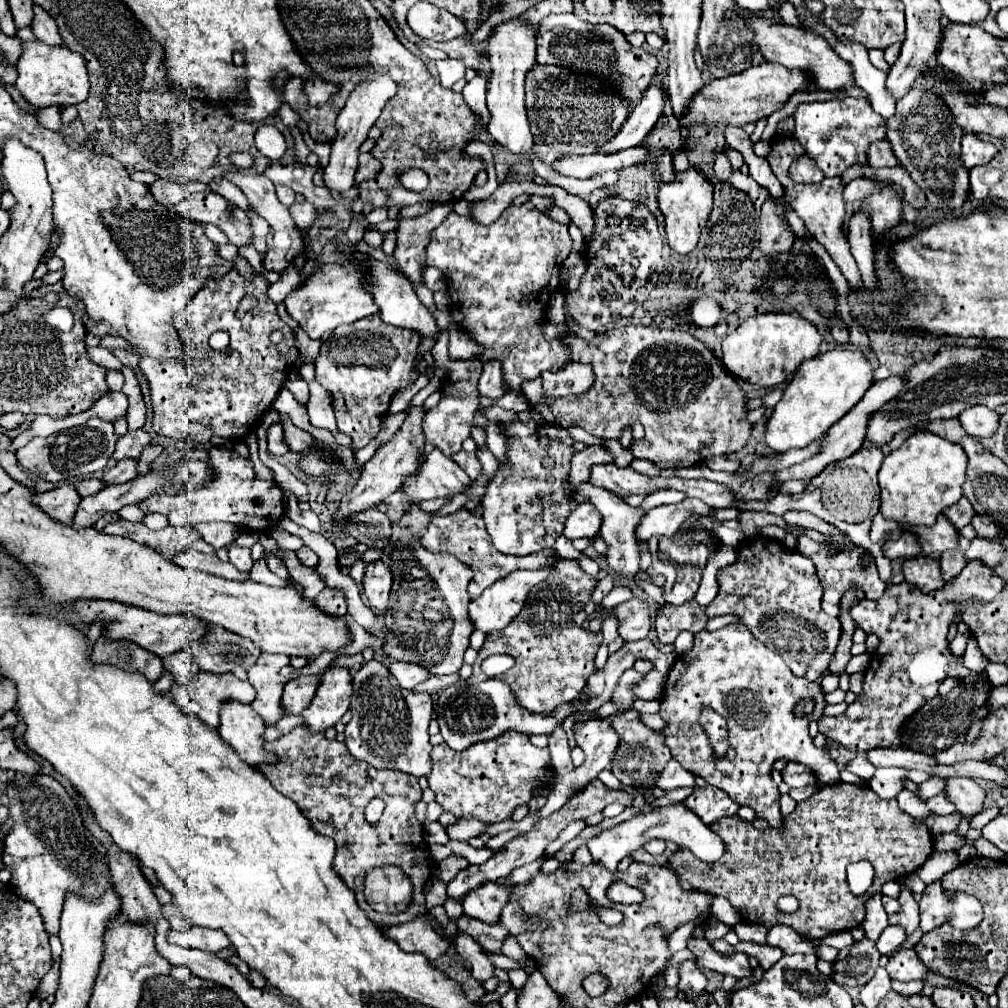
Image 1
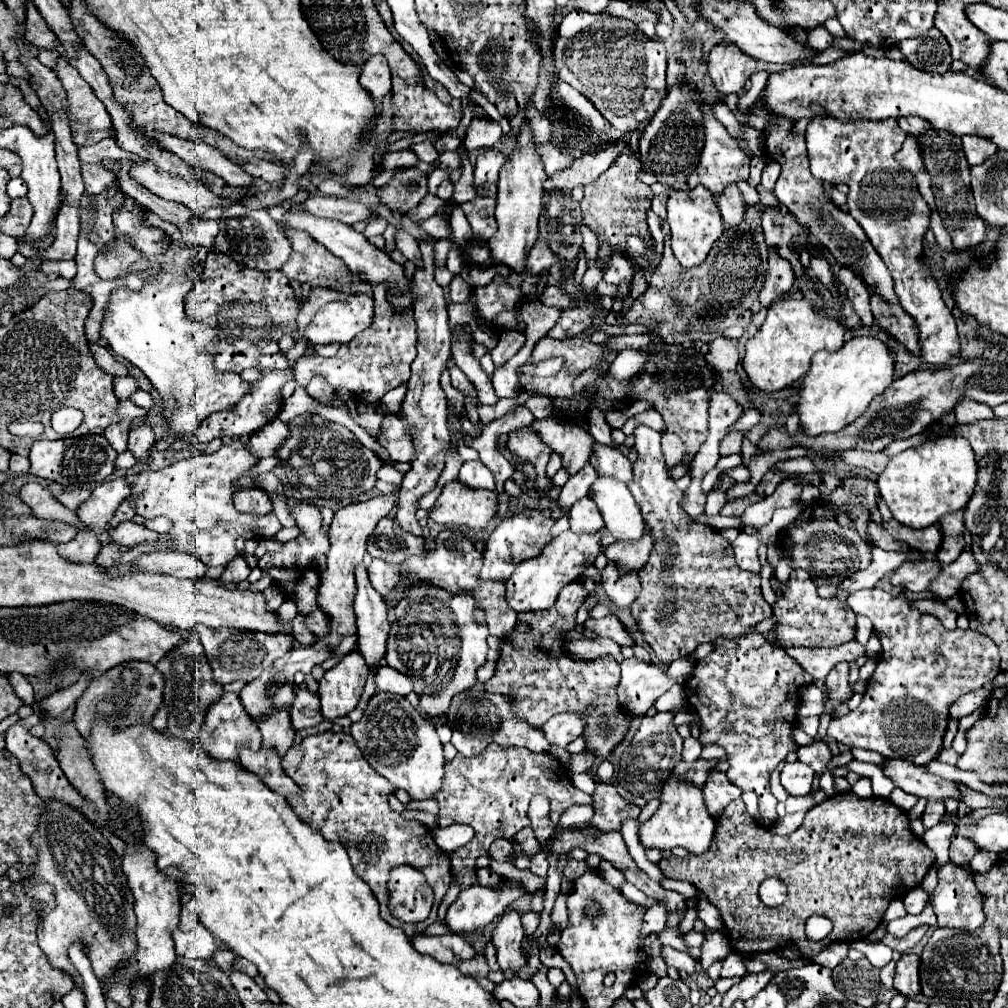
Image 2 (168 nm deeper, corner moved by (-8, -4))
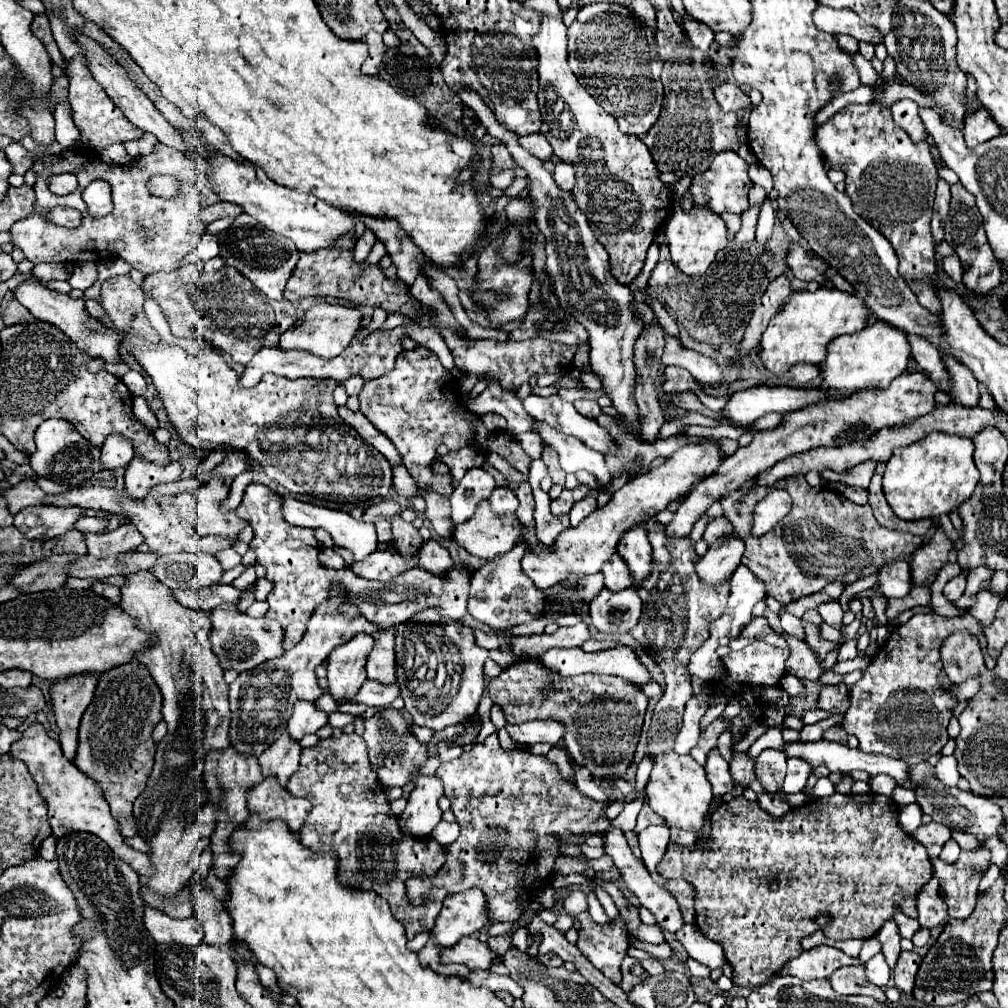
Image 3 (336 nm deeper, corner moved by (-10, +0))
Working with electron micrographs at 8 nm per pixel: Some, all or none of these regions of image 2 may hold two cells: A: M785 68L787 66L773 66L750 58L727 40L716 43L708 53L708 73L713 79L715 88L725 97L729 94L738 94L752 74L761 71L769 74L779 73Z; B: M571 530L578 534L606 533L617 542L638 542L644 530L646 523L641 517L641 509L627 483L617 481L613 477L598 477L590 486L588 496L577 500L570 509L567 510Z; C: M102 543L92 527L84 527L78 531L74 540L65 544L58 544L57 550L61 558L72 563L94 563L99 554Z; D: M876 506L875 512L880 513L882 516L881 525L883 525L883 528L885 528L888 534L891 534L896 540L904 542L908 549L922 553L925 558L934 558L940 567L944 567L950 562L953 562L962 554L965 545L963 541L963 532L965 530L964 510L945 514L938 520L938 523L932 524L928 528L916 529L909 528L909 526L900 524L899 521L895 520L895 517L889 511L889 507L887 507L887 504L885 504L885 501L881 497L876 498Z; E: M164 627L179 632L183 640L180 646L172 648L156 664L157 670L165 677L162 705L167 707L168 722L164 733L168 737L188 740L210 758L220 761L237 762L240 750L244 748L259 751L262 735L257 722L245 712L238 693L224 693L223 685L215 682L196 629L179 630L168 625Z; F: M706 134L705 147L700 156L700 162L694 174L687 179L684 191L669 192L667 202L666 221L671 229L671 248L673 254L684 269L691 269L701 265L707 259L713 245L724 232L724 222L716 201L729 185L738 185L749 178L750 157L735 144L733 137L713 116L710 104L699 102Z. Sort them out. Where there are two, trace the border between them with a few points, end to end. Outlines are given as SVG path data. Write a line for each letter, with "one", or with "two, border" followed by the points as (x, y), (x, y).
A: one
B: two, border (588, 496), (594, 501), (607, 531)
C: one
D: two, border (937, 524), (940, 526), (942, 536), (940, 546), (933, 557)
E: two, border (224, 693), (205, 712), (204, 718), (201, 721), (201, 727), (197, 732), (198, 746)
F: two, border (687, 188), (698, 184), (704, 185), (716, 200)

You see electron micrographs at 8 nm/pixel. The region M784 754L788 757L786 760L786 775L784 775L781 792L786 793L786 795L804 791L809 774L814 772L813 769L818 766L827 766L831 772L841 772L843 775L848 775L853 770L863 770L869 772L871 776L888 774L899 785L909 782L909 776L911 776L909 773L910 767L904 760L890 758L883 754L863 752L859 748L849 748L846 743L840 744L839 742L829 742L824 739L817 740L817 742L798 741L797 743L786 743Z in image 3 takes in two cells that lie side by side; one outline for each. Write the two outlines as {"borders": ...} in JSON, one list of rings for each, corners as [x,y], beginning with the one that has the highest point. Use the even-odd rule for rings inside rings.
{"borders":[[[[817,740],[817,742],[797,742],[786,743],[784,749],[785,756],[801,758],[805,762],[808,762],[814,769],[818,766],[827,766],[831,772],[841,772],[843,775],[848,775],[853,770],[863,770],[869,772],[871,776],[877,774],[888,774],[896,784],[905,784],[909,782],[910,767],[904,762],[904,760],[898,760],[897,758],[890,758],[883,754],[873,754],[863,752],[859,748],[849,748],[846,743],[840,744],[839,742],[829,742],[828,740]]],[[[787,757],[786,775],[784,775],[781,792],[795,794],[804,791],[809,774],[814,768],[801,758]]]]}

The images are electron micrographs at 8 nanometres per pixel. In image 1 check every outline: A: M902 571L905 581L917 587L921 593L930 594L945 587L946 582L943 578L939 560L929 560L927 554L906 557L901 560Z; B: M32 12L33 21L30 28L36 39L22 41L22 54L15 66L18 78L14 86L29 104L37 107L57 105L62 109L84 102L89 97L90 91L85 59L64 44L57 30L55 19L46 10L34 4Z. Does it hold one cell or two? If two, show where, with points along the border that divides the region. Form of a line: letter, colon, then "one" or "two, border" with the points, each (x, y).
A: one
B: two, border (36, 39), (42, 39), (51, 44), (63, 43)

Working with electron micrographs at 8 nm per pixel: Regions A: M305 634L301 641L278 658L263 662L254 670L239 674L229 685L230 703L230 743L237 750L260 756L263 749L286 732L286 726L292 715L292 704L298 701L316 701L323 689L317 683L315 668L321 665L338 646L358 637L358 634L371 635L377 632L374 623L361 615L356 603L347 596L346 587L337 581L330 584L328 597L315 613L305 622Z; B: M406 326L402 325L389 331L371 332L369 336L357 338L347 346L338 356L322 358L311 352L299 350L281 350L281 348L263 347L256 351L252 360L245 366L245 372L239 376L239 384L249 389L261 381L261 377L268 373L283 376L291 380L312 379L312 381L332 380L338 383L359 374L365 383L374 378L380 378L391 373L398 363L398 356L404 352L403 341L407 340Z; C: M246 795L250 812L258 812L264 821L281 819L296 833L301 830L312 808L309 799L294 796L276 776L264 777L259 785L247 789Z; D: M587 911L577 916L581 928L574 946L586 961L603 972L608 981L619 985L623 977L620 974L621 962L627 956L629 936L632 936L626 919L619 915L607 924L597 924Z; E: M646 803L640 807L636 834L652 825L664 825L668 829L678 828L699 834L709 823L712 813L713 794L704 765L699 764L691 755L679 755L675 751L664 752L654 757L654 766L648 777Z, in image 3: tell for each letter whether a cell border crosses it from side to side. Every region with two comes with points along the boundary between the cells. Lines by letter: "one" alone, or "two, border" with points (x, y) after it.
A: one
B: one
C: one
D: one
E: two, border (646, 802), (662, 819), (664, 824)

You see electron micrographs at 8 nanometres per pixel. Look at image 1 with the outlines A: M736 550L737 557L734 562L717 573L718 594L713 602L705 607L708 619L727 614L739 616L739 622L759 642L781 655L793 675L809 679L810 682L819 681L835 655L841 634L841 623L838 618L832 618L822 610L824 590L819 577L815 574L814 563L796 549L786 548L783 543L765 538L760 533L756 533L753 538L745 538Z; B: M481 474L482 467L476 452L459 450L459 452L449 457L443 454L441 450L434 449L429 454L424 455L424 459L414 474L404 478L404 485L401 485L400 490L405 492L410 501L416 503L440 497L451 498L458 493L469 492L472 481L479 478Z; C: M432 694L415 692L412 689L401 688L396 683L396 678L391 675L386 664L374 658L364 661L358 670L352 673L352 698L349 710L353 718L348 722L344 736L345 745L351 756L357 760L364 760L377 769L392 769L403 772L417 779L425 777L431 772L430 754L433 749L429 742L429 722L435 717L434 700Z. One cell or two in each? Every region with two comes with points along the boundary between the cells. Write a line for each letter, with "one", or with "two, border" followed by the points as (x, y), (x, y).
A: one
B: two, border (449, 457), (461, 468), (472, 480)
C: one

